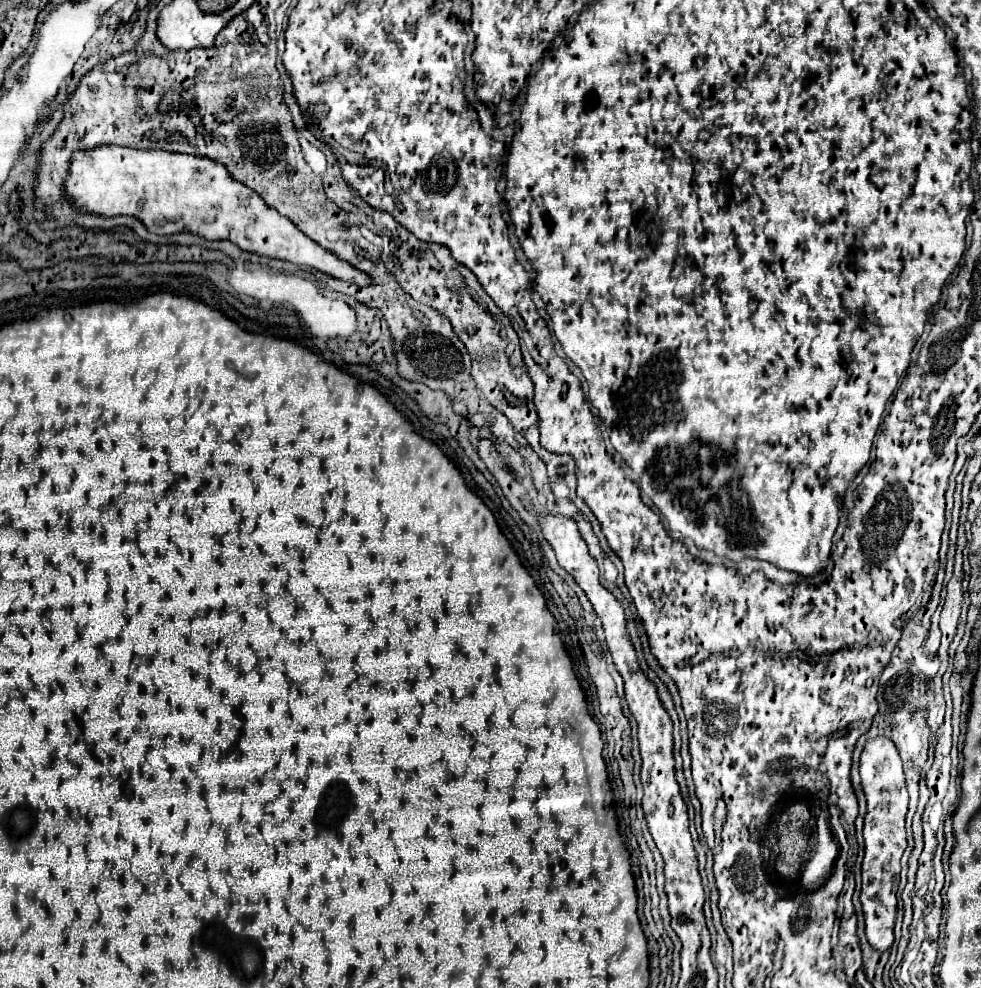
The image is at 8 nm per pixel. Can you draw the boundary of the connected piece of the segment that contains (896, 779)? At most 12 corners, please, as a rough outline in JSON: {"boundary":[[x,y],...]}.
{"boundary":[[890,738],[860,756],[862,908],[874,952],[894,942],[908,792]]}

